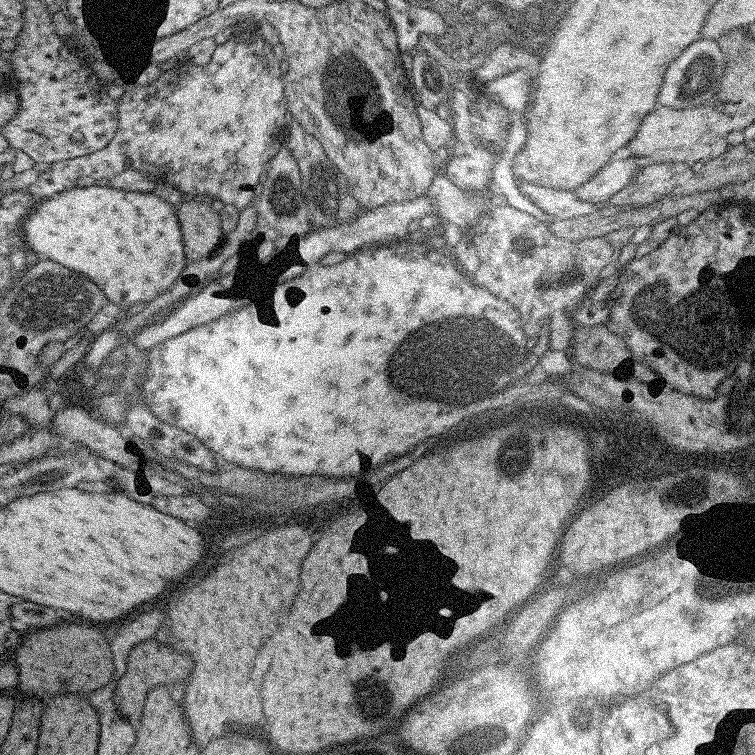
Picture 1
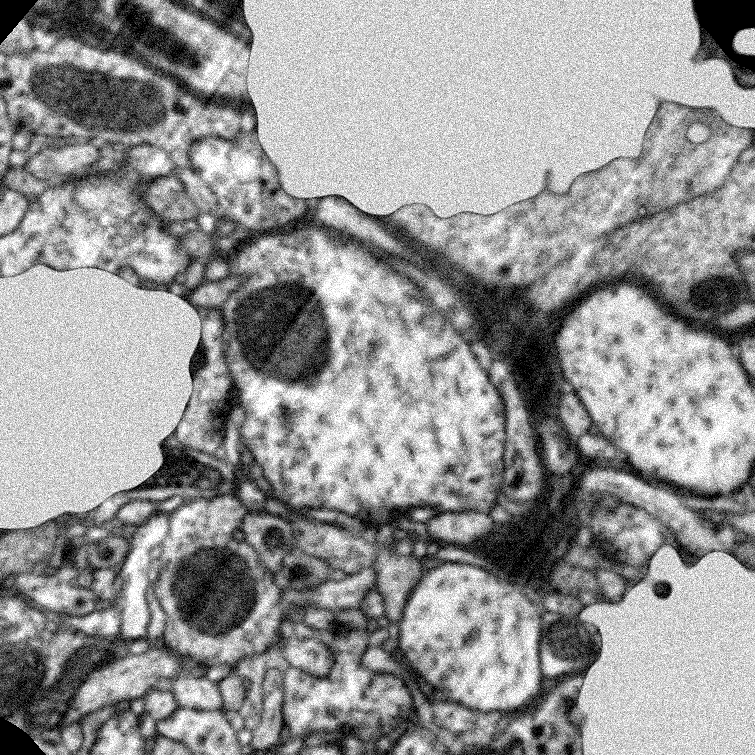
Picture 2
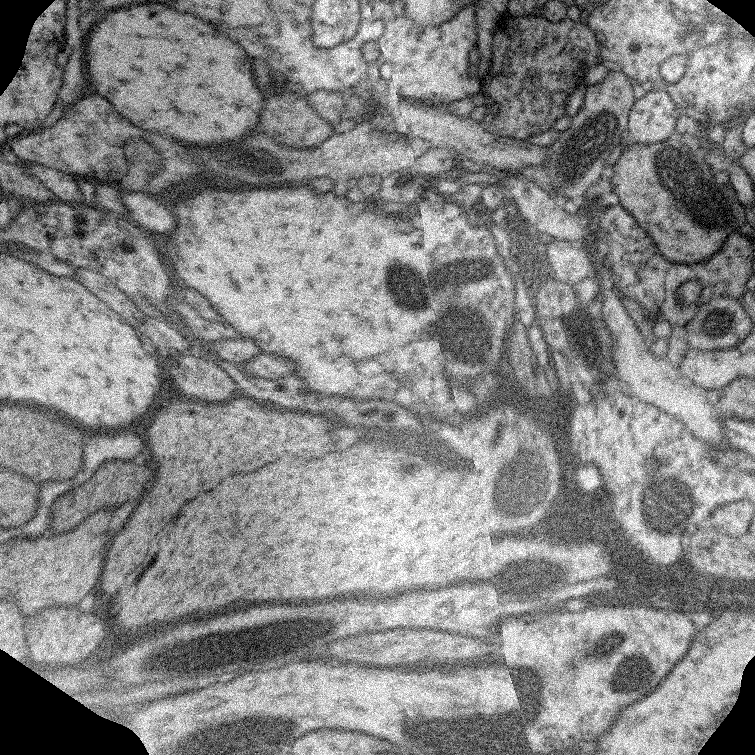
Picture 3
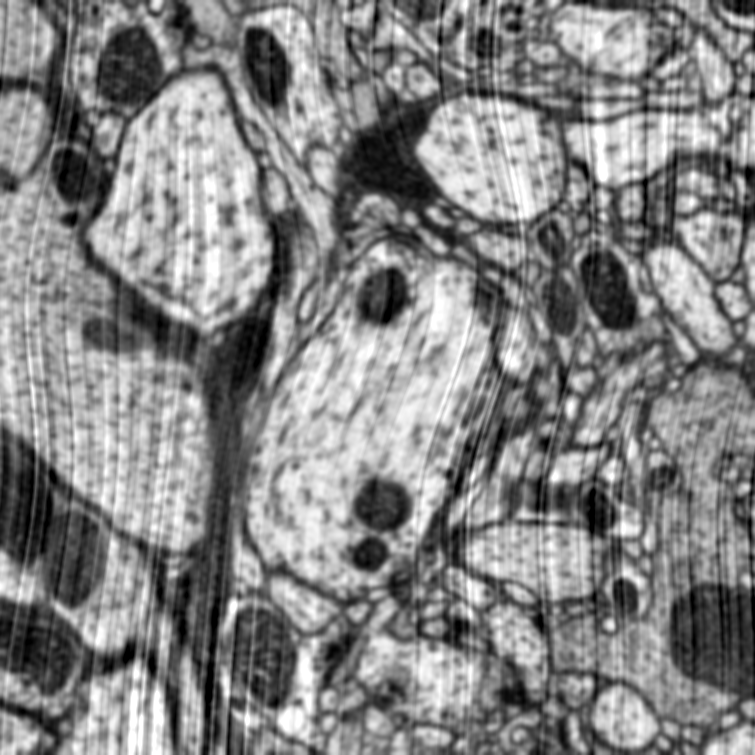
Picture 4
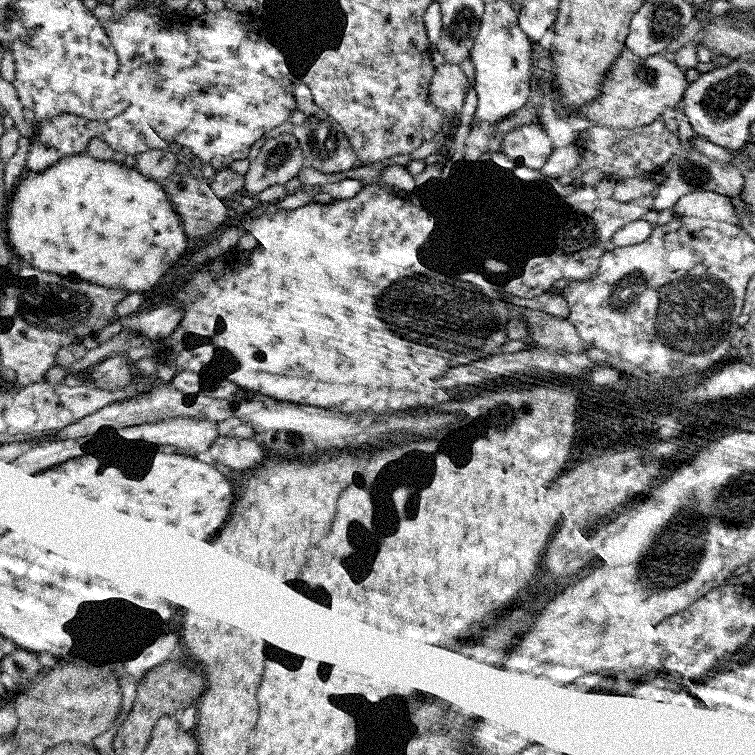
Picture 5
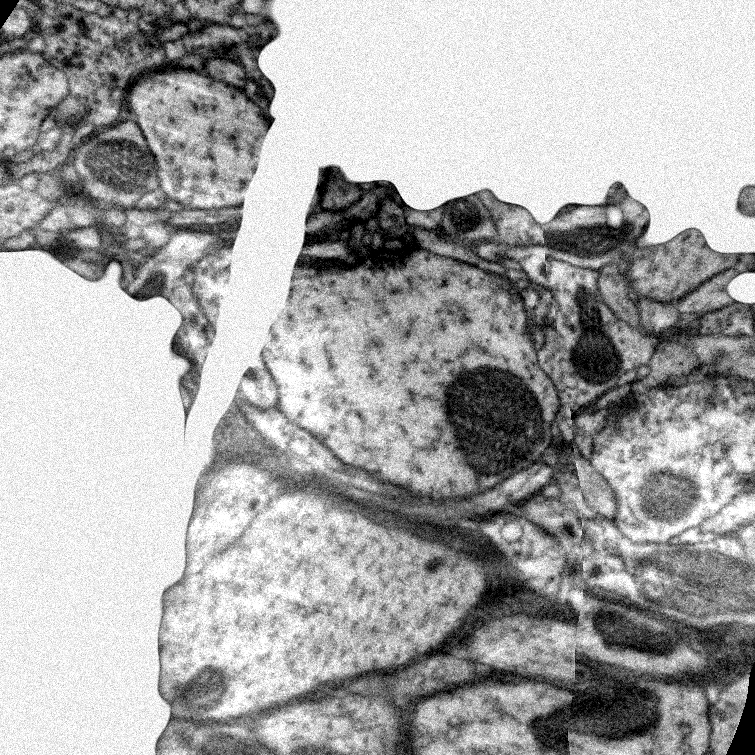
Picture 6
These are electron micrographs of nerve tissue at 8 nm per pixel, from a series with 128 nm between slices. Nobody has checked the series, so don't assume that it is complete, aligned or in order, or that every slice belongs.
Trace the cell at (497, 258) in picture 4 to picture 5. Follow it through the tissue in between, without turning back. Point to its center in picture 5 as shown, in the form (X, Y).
(203, 212)

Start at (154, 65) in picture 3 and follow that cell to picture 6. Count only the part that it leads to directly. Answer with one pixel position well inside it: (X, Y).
(210, 147)

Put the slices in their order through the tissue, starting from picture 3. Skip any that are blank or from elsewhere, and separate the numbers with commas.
3, 5, 1, 6, 2, 4

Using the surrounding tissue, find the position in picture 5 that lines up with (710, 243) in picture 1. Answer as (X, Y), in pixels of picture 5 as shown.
(679, 244)

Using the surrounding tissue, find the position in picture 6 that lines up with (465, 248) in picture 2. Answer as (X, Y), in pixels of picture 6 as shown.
(333, 542)

